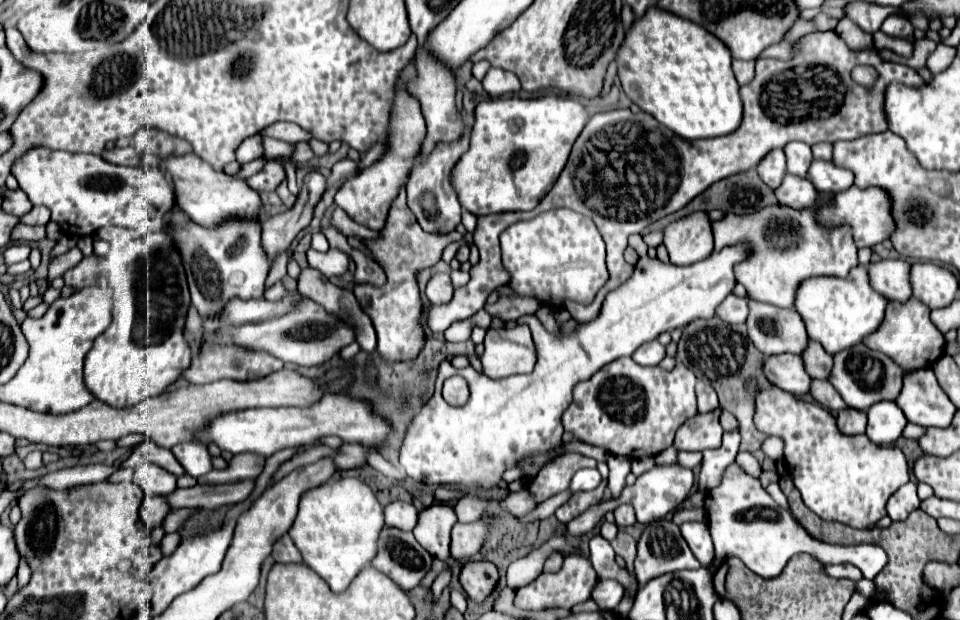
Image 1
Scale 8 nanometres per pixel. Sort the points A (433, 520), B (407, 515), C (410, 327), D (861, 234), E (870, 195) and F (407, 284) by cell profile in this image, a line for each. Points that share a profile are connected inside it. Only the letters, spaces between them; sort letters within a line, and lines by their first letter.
A
B
C F
D E

